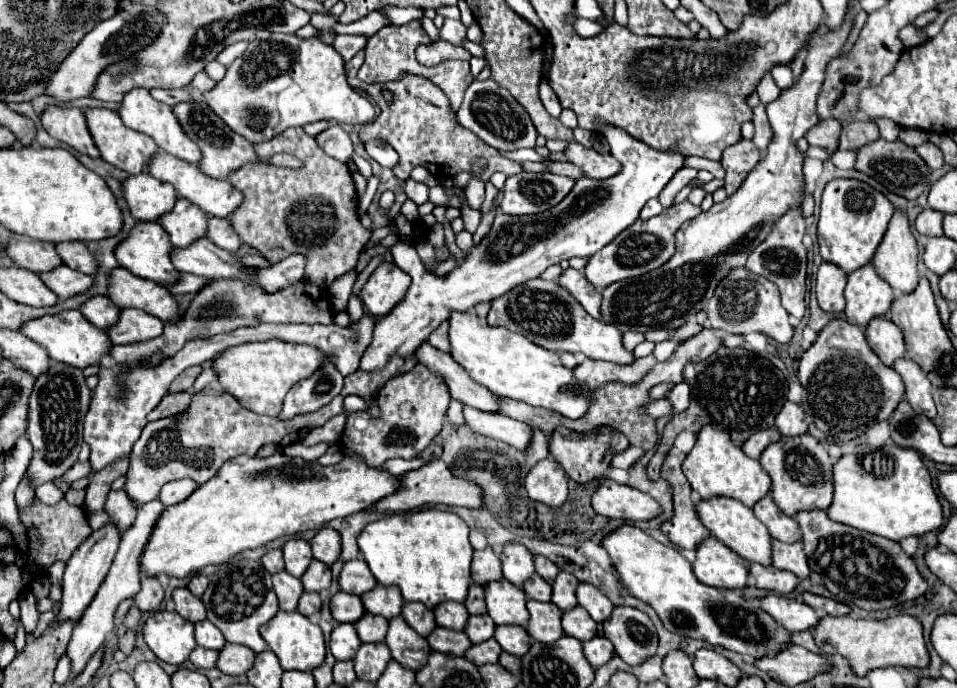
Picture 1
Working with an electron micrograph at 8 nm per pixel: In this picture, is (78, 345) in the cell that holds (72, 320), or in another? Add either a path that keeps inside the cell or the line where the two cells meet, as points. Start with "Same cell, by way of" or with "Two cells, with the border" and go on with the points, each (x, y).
Same cell, by way of (74, 332)

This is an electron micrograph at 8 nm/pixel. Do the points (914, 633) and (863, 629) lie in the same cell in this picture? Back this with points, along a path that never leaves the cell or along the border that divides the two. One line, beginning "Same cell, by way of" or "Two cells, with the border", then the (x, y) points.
Same cell, by way of (883, 631)

